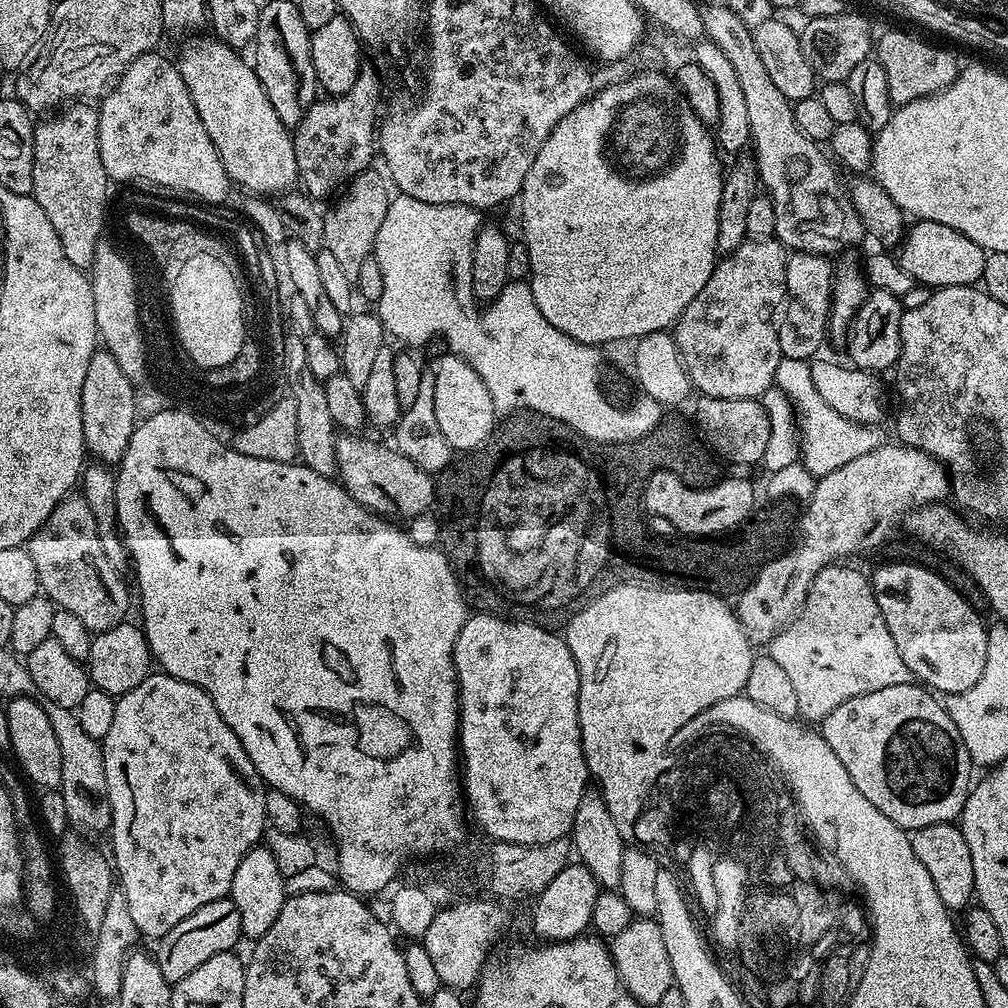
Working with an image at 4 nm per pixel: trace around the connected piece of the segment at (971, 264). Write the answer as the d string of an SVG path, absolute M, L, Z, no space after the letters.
M916 220L907 229L902 243L899 245L898 261L902 270L910 274L917 285L931 288L949 288L950 286L976 286L984 279L986 258L988 253L978 242L966 238L954 226L942 226L942 222Z

